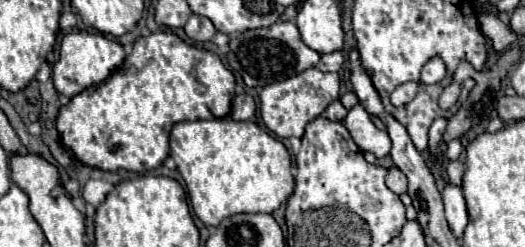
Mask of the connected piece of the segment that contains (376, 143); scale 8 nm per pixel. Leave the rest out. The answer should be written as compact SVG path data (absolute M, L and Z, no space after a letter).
M358 103L354 105L348 115L344 117L344 125L348 129L348 133L352 135L354 143L362 149L362 151L370 151L374 153L378 159L382 159L384 155L390 153L392 143L386 131L380 131L372 121L370 121L370 113Z

